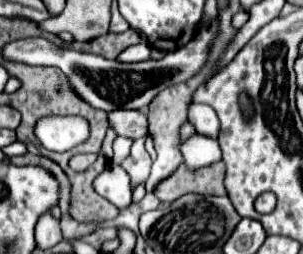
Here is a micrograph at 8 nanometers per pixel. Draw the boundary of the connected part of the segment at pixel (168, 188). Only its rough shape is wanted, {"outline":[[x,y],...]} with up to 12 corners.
{"outline":[[223,162],[187,172],[179,166],[155,188],[161,202],[183,194],[223,196]]}

